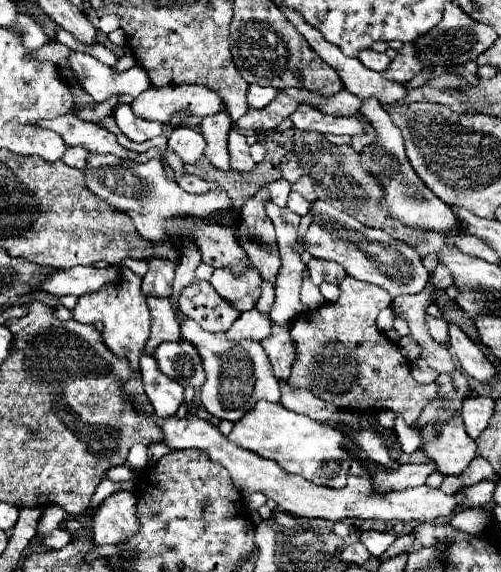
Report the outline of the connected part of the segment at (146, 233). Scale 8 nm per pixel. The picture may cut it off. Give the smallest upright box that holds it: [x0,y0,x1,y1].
[85,155,239,321]

